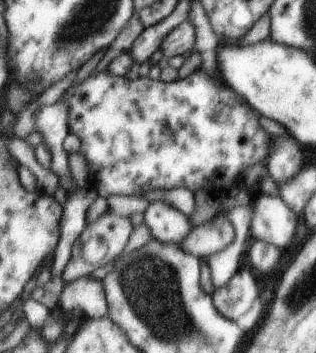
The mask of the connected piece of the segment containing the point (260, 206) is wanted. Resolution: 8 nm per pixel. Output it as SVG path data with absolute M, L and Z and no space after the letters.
M258 193L254 197L251 232L255 241L277 245L281 251L292 245L298 231L298 214L280 197Z

